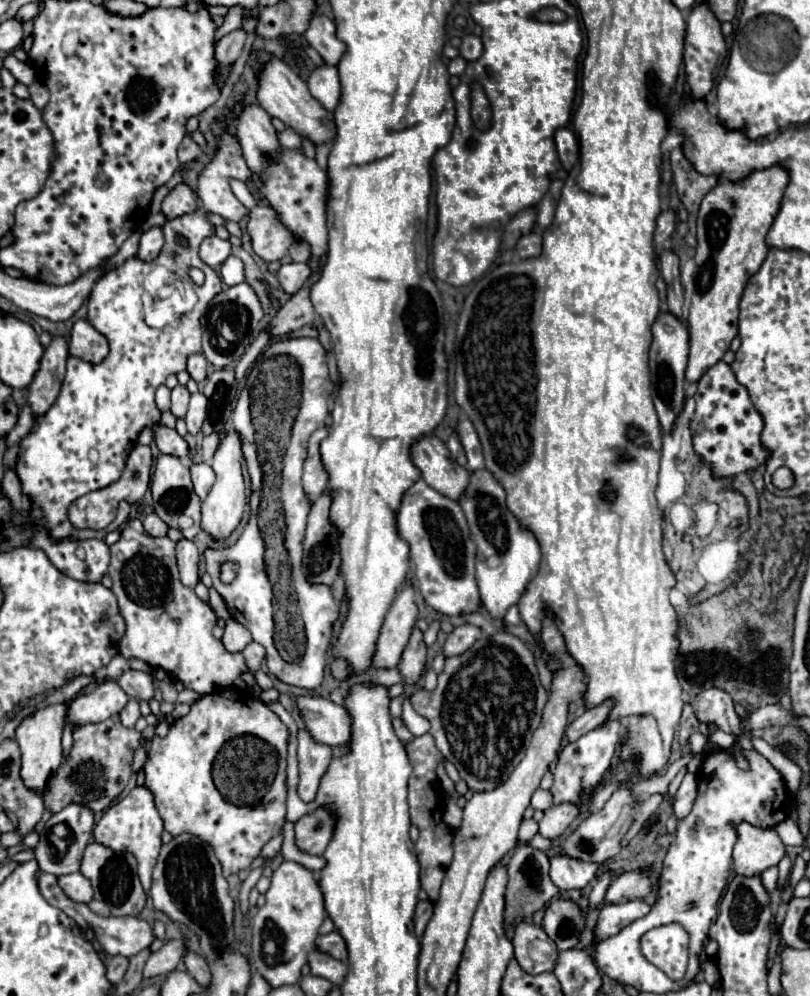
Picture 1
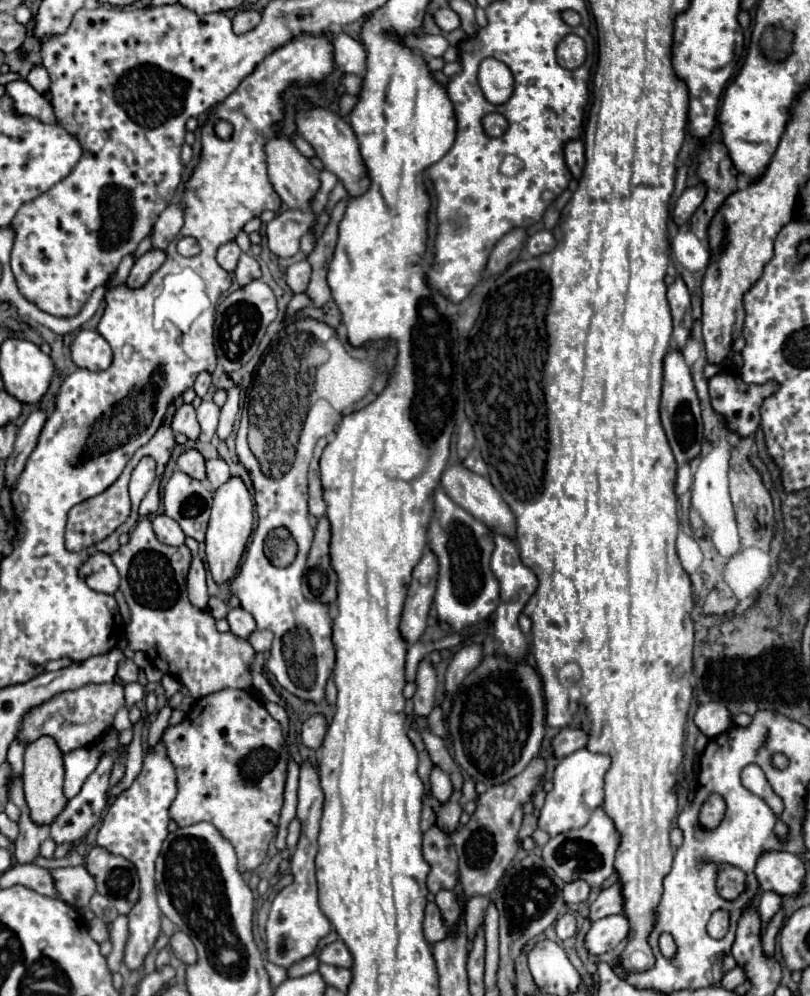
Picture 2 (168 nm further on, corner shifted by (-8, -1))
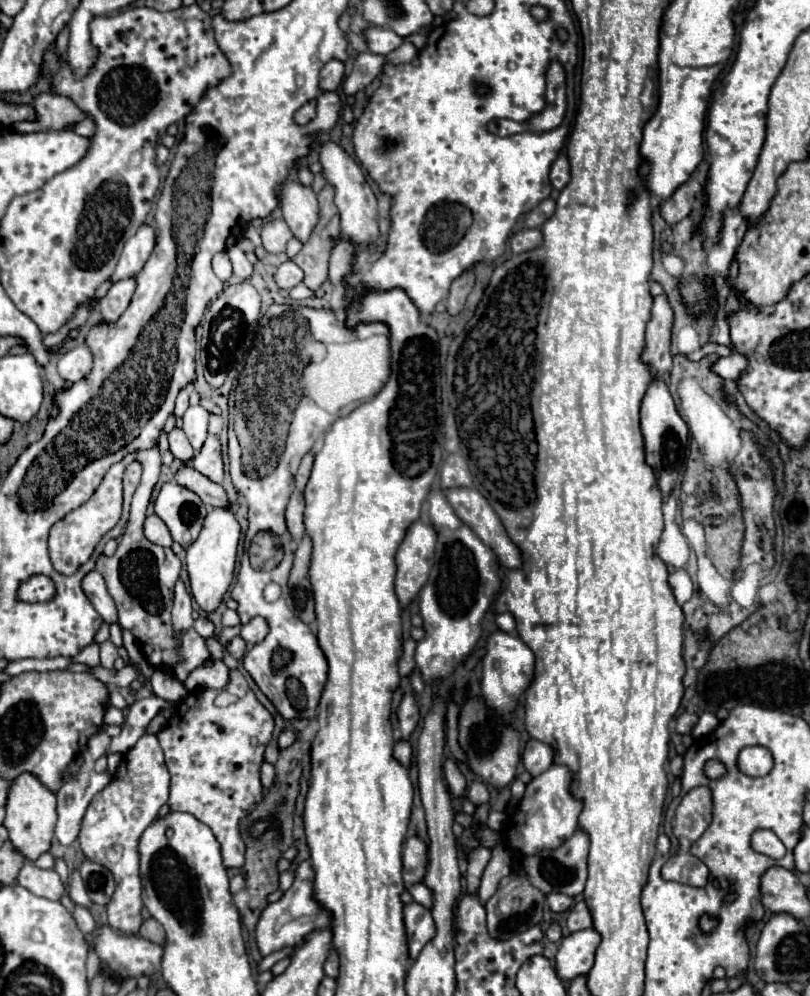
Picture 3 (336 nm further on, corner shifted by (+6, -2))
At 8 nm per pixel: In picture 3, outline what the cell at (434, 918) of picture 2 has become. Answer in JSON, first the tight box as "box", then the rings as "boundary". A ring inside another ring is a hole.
{"box":[404,902,436,960],"boundary":[[[418,902],[404,904],[404,930],[406,930],[406,944],[408,944],[408,958],[414,960],[422,952],[422,946],[430,942],[436,934],[436,926],[432,920],[432,912]]]}

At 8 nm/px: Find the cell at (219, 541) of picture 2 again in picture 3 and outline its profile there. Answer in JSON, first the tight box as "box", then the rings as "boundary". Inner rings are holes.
{"box":[186,508,240,614],"boundary":[[[216,508],[206,516],[204,528],[202,528],[198,540],[186,550],[186,570],[188,570],[188,578],[190,578],[190,594],[196,600],[196,604],[208,614],[220,606],[224,594],[228,592],[228,588],[232,584],[238,542],[240,542],[240,524],[238,524],[234,512]]]}

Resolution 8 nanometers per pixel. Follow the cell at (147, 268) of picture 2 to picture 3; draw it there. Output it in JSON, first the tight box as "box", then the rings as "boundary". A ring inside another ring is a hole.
{"box":[98,278,136,324],"boundary":[[[126,278],[126,280],[120,280],[120,282],[112,284],[108,294],[98,304],[98,310],[100,310],[100,316],[102,316],[104,324],[112,324],[122,316],[122,312],[130,304],[134,288],[136,288],[134,278]]]}

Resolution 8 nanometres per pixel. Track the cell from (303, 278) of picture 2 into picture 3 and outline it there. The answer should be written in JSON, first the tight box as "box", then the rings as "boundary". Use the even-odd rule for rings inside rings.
{"box":[274,260,304,290],"boundary":[[[288,260],[288,262],[284,262],[284,264],[278,266],[274,278],[276,278],[276,284],[278,284],[280,288],[290,290],[290,288],[294,288],[296,284],[302,282],[304,272],[302,272],[302,270],[292,262],[292,260]]]}

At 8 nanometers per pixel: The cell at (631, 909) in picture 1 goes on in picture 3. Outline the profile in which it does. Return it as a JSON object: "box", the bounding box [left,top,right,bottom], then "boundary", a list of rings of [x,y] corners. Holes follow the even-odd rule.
{"box":[556,928,600,980],"boundary":[[[594,928],[574,932],[562,940],[562,946],[556,954],[556,974],[560,980],[574,980],[580,974],[588,974],[594,964],[594,950],[600,944],[600,934]]]}

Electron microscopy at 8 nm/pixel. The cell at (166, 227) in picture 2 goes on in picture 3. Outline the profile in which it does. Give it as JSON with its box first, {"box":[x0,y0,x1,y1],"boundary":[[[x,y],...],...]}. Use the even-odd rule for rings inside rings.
{"box":[110,226,154,282],"boundary":[[[140,226],[140,230],[126,242],[118,266],[114,270],[114,274],[110,276],[110,282],[118,282],[124,278],[134,278],[146,264],[150,252],[154,250],[154,230],[150,226]]]}

